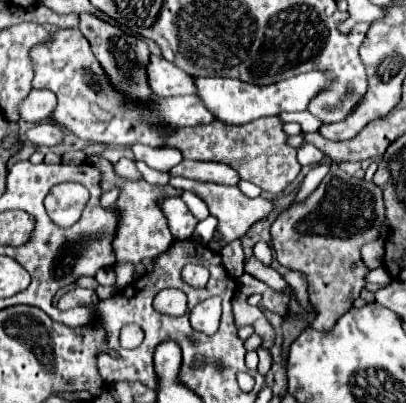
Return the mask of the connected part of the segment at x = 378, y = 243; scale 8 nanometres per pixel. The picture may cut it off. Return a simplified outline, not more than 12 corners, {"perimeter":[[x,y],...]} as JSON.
{"perimeter":[[382,239],[362,245],[362,259],[370,269],[380,267]]}

